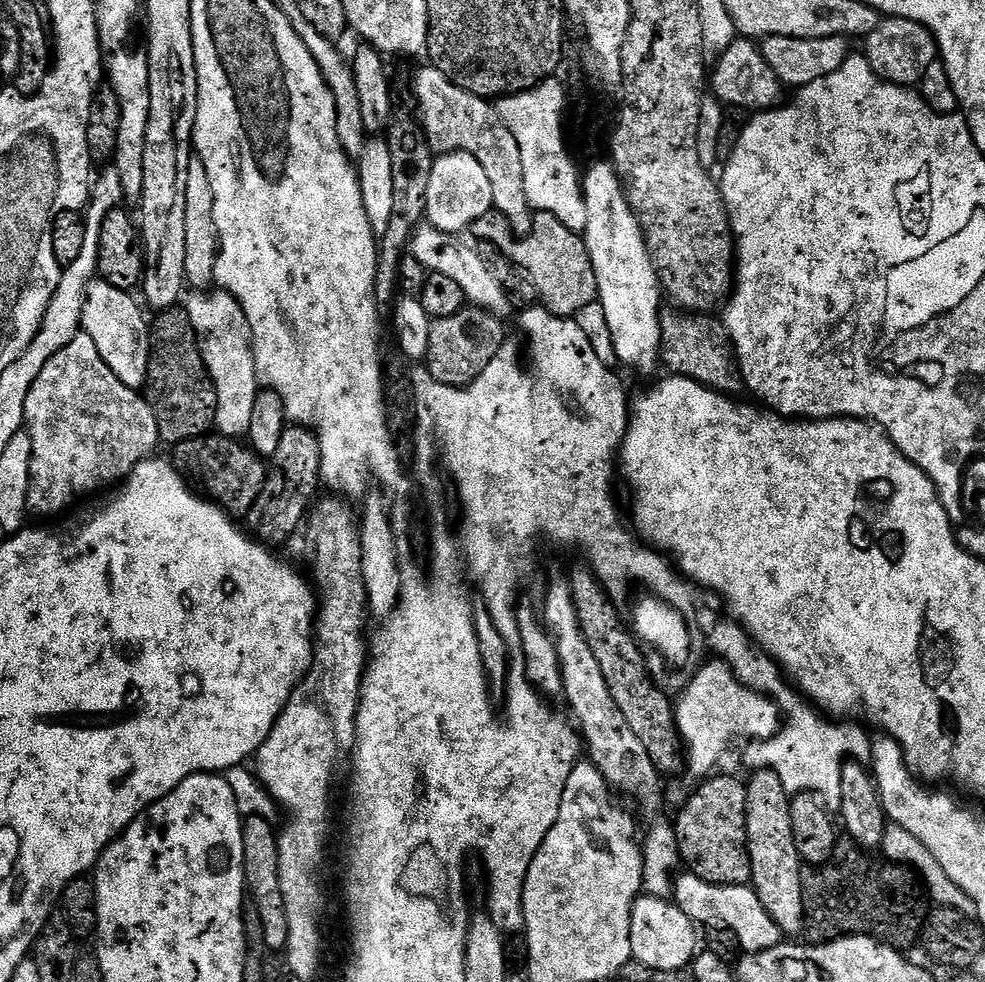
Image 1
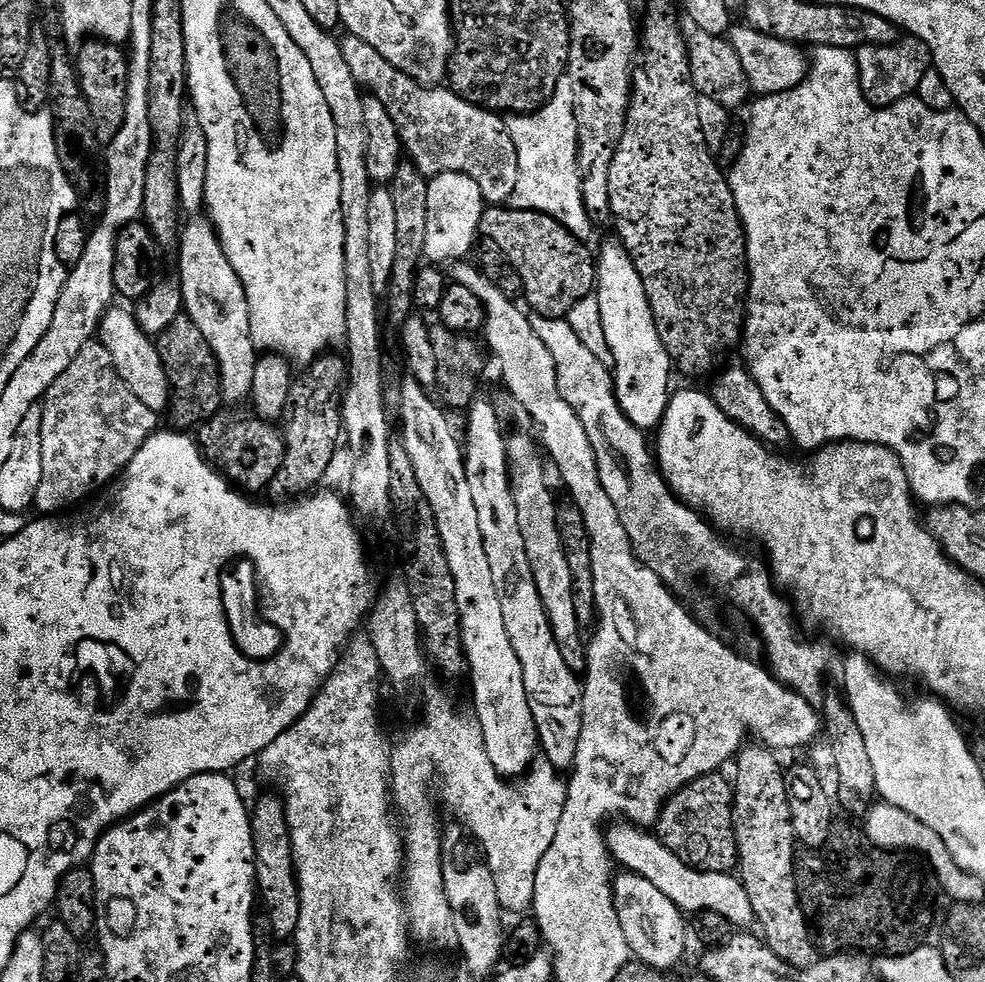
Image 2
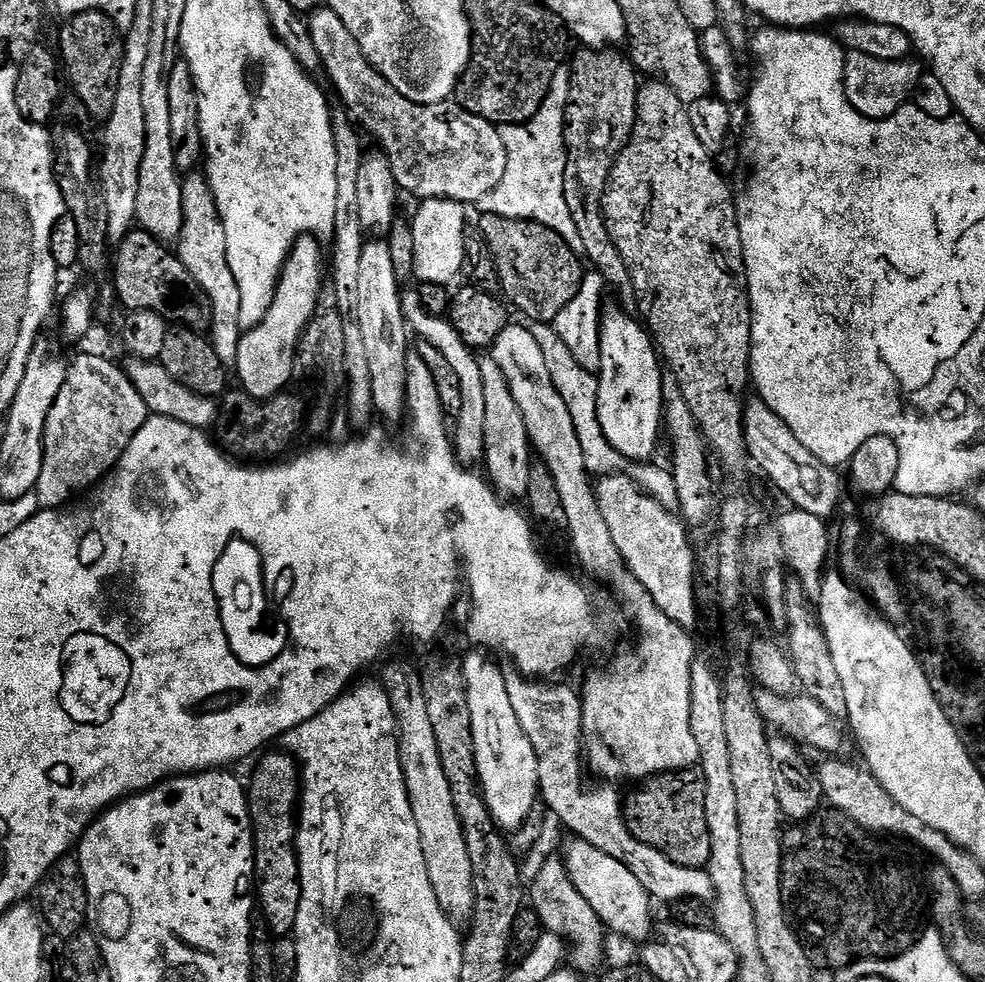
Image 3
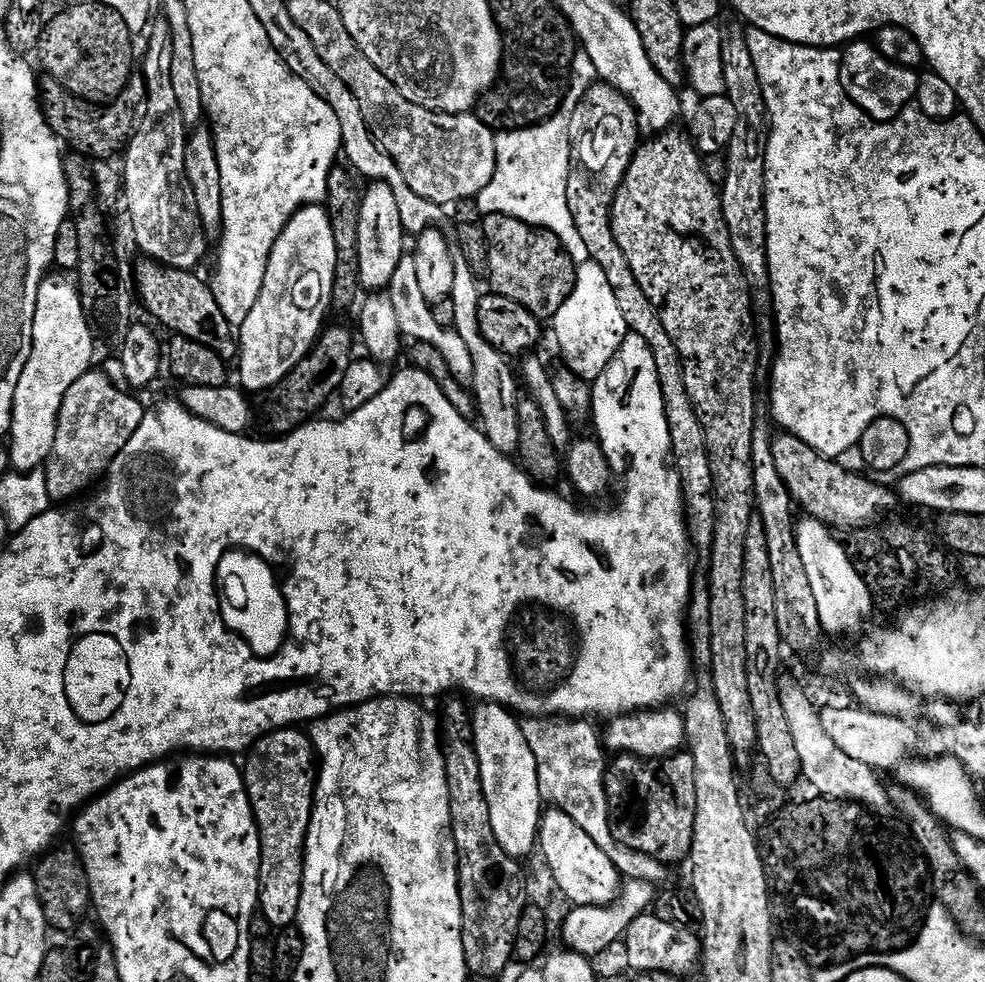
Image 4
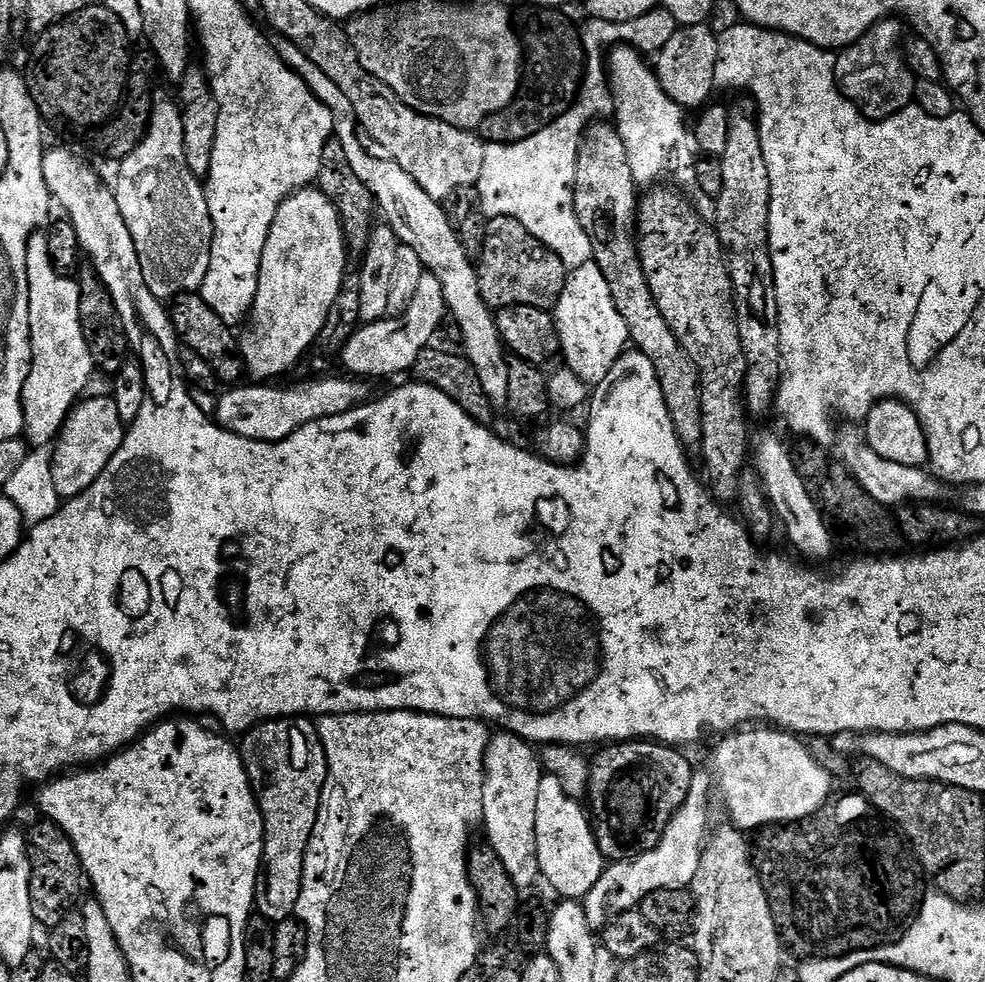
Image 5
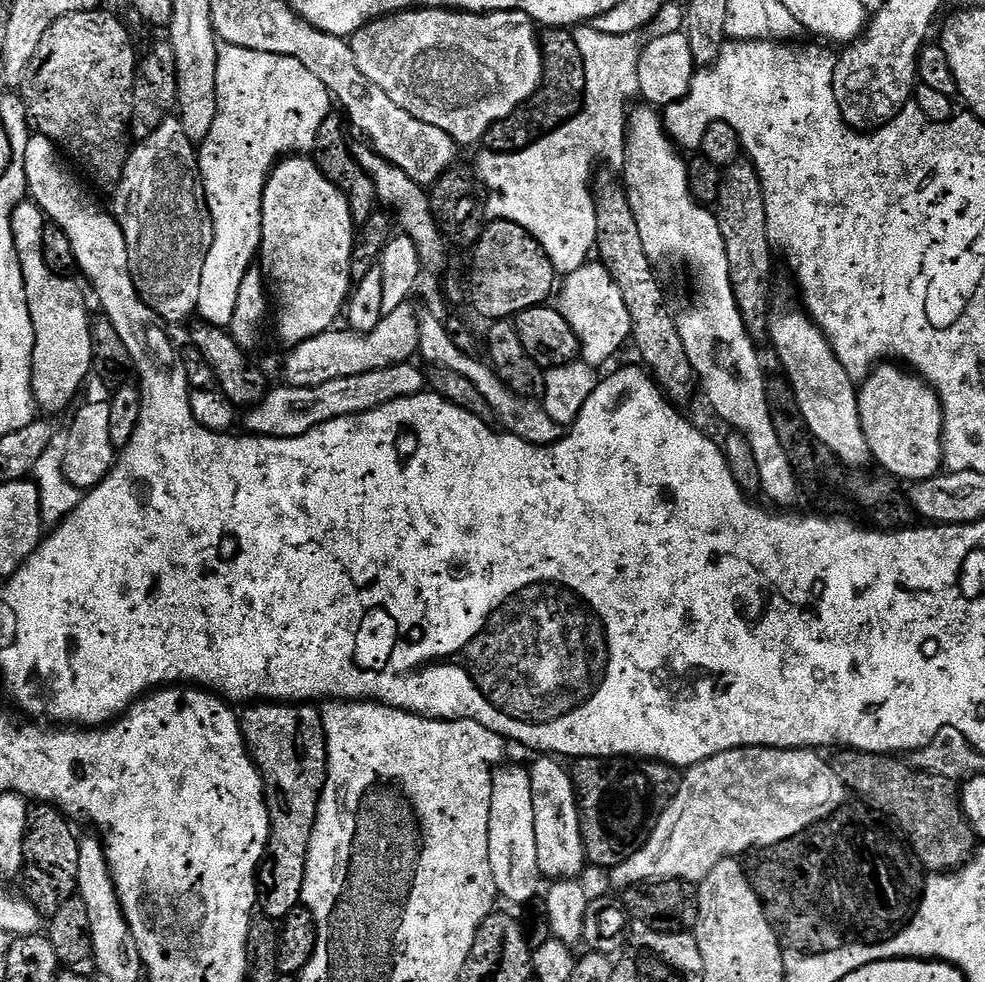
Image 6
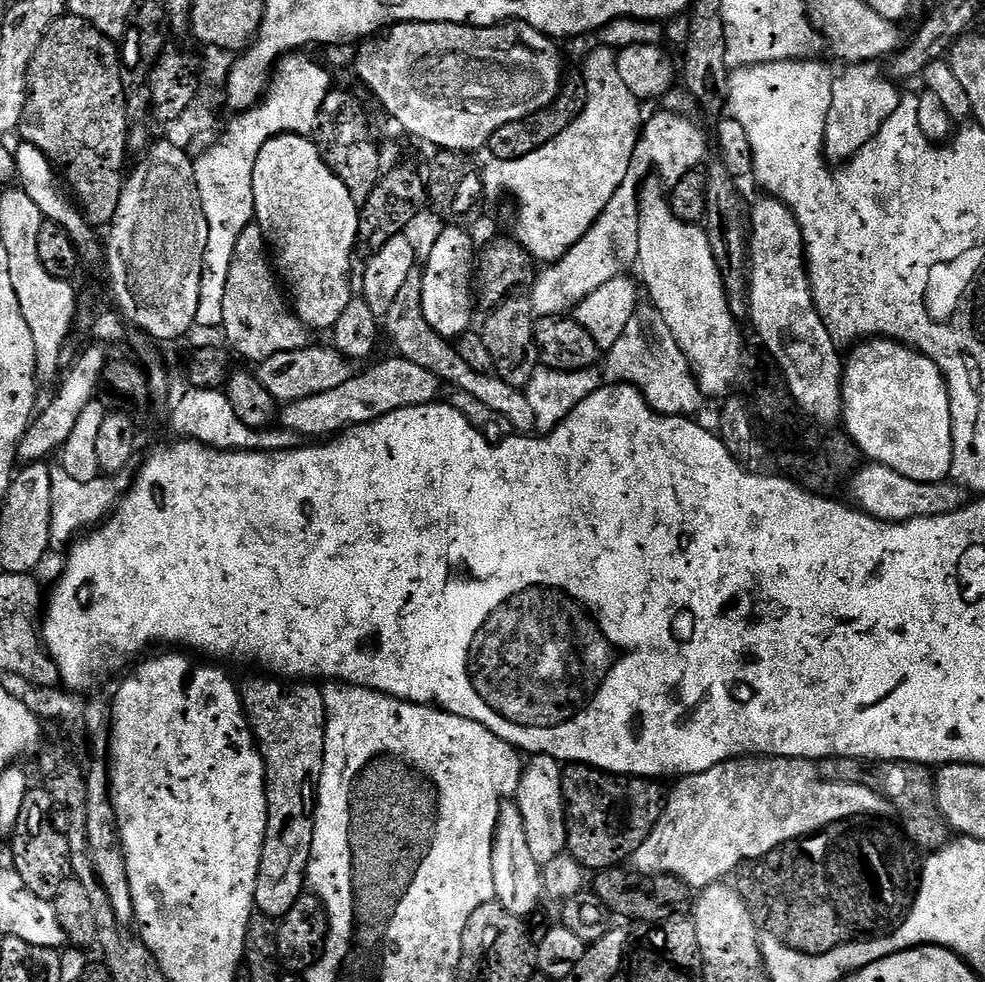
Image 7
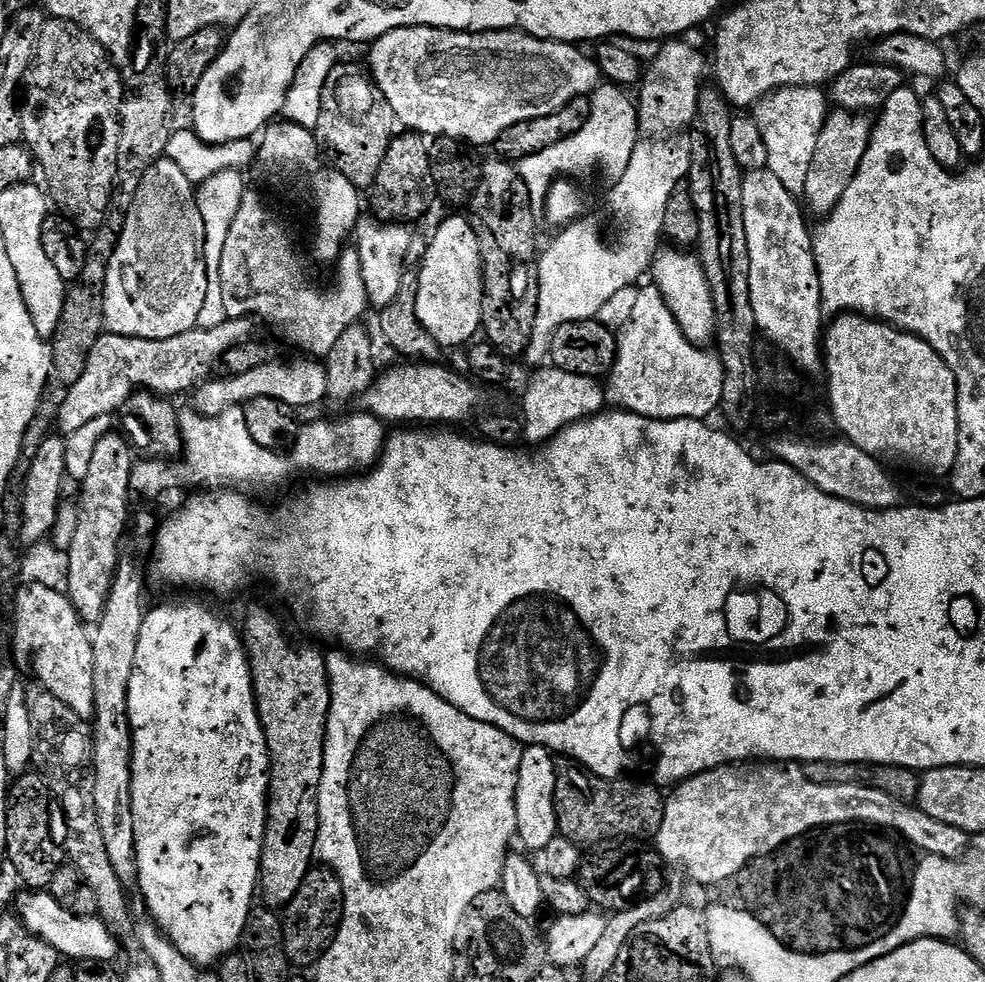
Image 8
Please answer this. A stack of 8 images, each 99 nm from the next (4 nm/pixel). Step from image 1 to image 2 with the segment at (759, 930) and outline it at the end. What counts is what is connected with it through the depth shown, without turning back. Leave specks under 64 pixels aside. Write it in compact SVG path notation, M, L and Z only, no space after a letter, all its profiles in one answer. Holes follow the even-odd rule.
M616 822L608 832L606 847L615 863L621 869L633 872L635 876L646 878L646 882L651 882L674 902L674 906L679 908L681 913L695 914L698 912L713 912L722 914L729 924L737 929L744 930L749 923L755 921L756 915L750 906L750 898L744 889L744 883L735 875L727 871L700 872L697 868L692 868L686 862L682 862L670 850L664 848L664 844L655 835L641 830L627 822Z

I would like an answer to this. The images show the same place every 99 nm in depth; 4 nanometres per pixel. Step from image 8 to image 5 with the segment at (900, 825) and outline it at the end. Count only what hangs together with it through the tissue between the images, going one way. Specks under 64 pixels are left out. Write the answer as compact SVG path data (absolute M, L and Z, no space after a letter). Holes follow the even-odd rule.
M752 726L721 740L724 741L717 746L712 764L725 786L732 788L731 823L735 827L759 830L792 824L814 815L823 804L829 803L833 775L810 748L804 748L805 741L799 735L772 726ZM700 774L693 775L690 794L684 805L672 815L672 821L660 836L654 850L639 856L621 858L605 867L602 878L594 882L594 890L583 898L586 922L594 930L603 930L612 917L639 909L646 894L663 888L688 888L698 874L700 859L710 835L708 828L708 780Z

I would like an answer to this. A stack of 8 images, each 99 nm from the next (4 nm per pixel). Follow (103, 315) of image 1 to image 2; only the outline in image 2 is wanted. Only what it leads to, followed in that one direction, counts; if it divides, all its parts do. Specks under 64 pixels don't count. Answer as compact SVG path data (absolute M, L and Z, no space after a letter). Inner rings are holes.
M109 307L103 318L100 319L98 329L99 343L110 350L110 358L114 362L116 372L126 382L128 389L142 402L142 406L150 406L150 410L160 414L167 409L170 403L168 379L166 370L162 366L162 358L158 354L153 337L146 335L140 329L135 315L124 308Z

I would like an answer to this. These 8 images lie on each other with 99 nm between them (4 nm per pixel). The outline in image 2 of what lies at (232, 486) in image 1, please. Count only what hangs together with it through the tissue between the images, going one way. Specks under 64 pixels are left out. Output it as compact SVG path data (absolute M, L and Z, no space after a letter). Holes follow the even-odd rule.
M221 410L199 425L198 443L204 459L239 491L263 493L282 466L284 433L275 423L262 420L251 411Z

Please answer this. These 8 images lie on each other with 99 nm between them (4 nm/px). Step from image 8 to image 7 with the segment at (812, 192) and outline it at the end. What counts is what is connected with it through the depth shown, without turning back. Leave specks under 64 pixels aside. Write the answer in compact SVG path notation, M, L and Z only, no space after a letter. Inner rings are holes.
M876 62L854 64L845 67L844 73L837 75L832 82L832 101L830 114L826 118L826 134L824 146L829 161L847 162L866 146L882 130L882 126L898 110L901 89L896 88L887 75L880 73L881 65ZM896 87L896 88L895 88Z

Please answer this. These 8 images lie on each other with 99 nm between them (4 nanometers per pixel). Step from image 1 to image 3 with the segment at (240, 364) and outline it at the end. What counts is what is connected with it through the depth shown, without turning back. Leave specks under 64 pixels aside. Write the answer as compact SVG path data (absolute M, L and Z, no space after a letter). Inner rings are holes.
M193 170L182 180L182 204L184 206L184 226L178 237L178 255L190 270L192 277L202 286L202 290L212 303L212 327L210 339L218 358L226 366L235 365L242 337L240 326L240 307L242 298L238 290L238 282L230 270L230 262L226 258L226 230L220 221L220 211L208 177L203 171Z

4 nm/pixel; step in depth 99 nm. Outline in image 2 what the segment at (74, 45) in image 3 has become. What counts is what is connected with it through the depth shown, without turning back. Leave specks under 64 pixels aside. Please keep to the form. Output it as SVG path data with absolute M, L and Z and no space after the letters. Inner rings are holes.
M99 38L89 39L87 42L84 42L84 45L80 48L80 53L76 52L74 56L74 67L76 70L76 76L80 80L80 89L82 94L86 98L86 102L90 106L90 114L92 115L92 122L94 125L94 136L97 141L101 140L101 145L106 146L110 143L111 140L116 136L116 131L120 129L120 123L124 121L124 103L126 102L126 90L128 89L128 58L125 52L125 49L122 47L119 48L119 43L109 42L107 40L101 40Z

